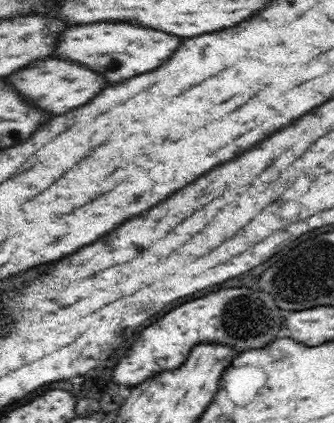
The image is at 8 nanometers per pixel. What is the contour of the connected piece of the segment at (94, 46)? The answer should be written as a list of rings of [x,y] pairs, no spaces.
[[[95,22],[87,26],[71,26],[57,40],[57,58],[73,60],[83,66],[89,66],[109,82],[121,82],[137,74],[155,70],[161,66],[179,46],[181,38],[165,34],[161,30],[151,30],[133,24],[113,24],[113,22]]]

